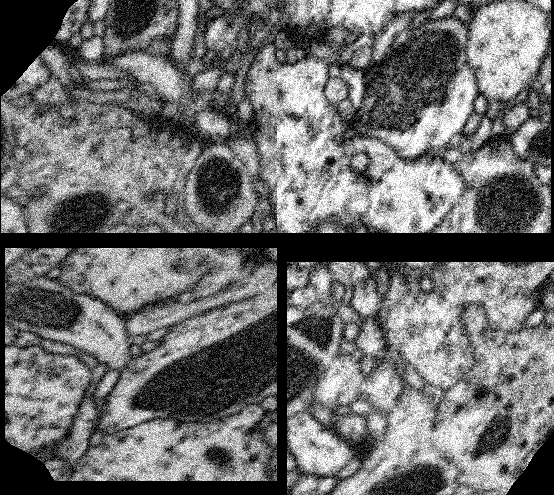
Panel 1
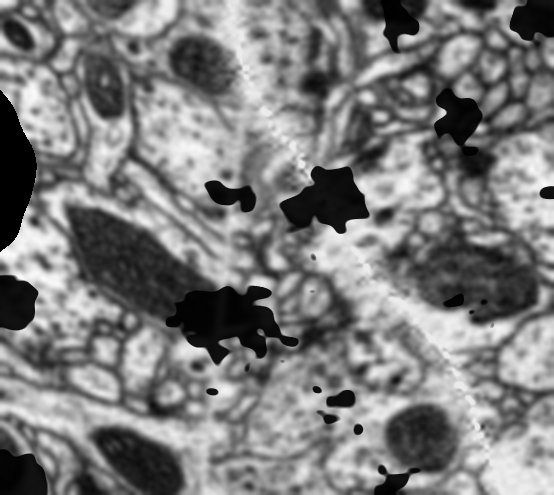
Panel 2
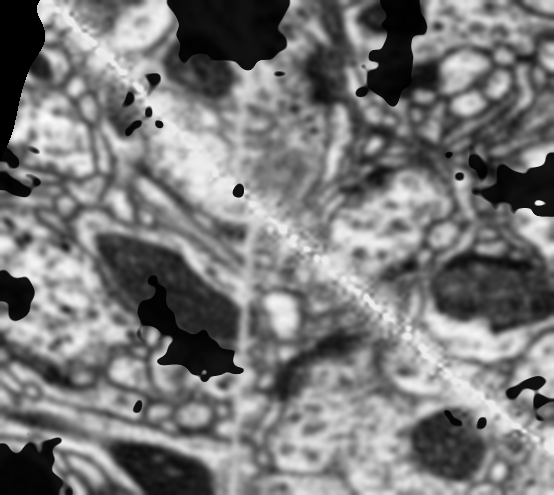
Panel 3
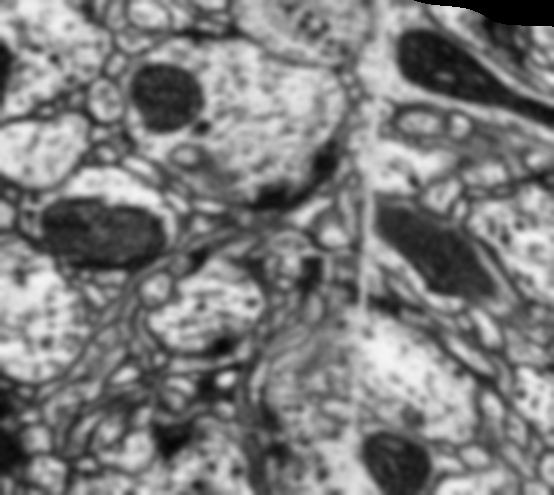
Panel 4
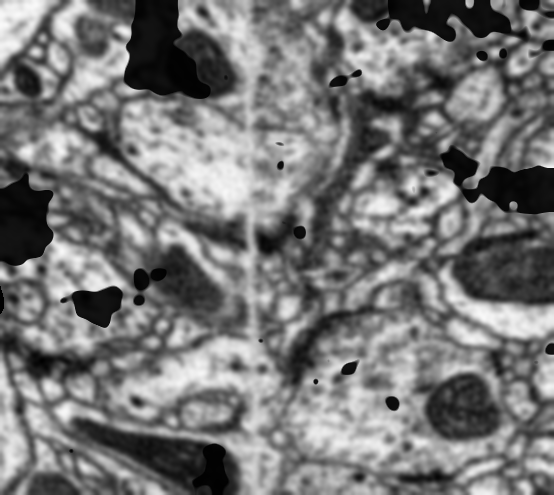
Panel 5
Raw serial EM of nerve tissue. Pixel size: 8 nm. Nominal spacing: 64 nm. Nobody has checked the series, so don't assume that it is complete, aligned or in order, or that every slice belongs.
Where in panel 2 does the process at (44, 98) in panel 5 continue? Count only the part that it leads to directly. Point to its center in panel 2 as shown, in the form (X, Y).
(12, 35)

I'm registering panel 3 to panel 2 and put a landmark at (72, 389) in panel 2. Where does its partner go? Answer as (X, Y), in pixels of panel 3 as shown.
(98, 411)

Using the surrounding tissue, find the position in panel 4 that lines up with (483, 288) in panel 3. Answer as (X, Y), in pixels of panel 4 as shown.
(113, 238)

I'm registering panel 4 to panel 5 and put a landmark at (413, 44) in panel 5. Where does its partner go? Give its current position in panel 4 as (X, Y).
(182, 469)

